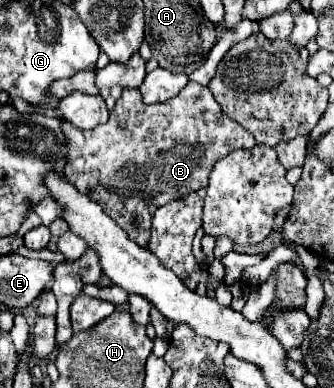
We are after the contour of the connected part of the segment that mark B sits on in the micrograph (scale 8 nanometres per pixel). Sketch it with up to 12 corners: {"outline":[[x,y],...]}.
{"outline":[[210,89],[62,121],[64,175],[140,247],[160,205],[256,145]]}

